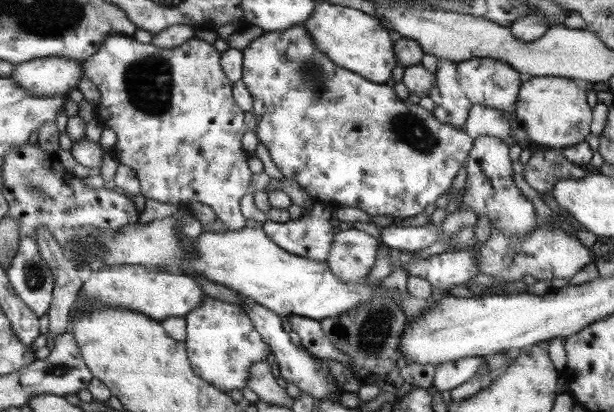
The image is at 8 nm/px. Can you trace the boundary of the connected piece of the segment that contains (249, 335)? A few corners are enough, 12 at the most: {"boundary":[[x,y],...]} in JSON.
{"boundary":[[206,295],[185,320],[197,374],[248,388],[269,346],[241,306]]}

